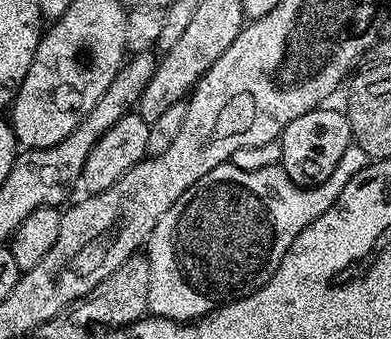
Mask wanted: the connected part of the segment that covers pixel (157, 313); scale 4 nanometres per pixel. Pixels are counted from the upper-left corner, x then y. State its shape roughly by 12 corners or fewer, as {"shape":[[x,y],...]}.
{"shape":[[370,161],[298,186],[211,168],[151,232],[148,313],[192,322],[273,279]]}

